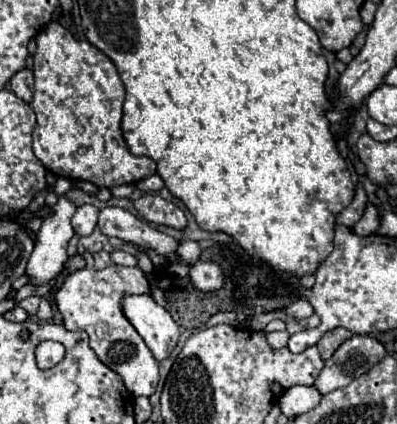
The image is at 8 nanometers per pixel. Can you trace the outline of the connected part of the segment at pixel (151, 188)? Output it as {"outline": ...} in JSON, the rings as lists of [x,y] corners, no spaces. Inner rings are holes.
{"outline":[[[153,174],[153,176],[145,178],[145,180],[139,180],[135,186],[141,192],[155,192],[155,190],[161,190],[163,188],[163,180],[157,174]]]}

